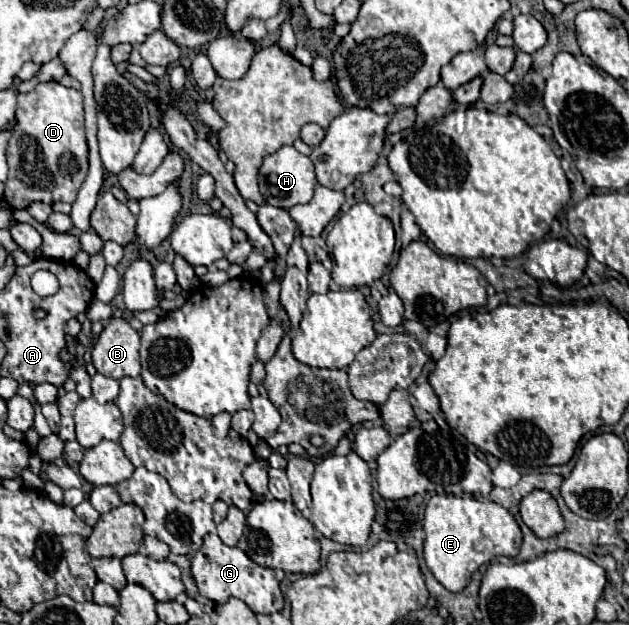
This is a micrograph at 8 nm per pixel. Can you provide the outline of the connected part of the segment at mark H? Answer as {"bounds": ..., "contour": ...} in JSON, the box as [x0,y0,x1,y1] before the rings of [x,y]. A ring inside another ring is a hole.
{"bounds":[259,146,317,210],"contour":[[[283,146],[273,156],[267,156],[265,164],[261,166],[261,172],[259,172],[261,194],[265,196],[267,204],[277,206],[277,208],[287,210],[295,204],[307,204],[313,198],[315,186],[317,186],[317,176],[315,176],[315,168],[313,168],[311,158],[297,152],[293,146]]]}

